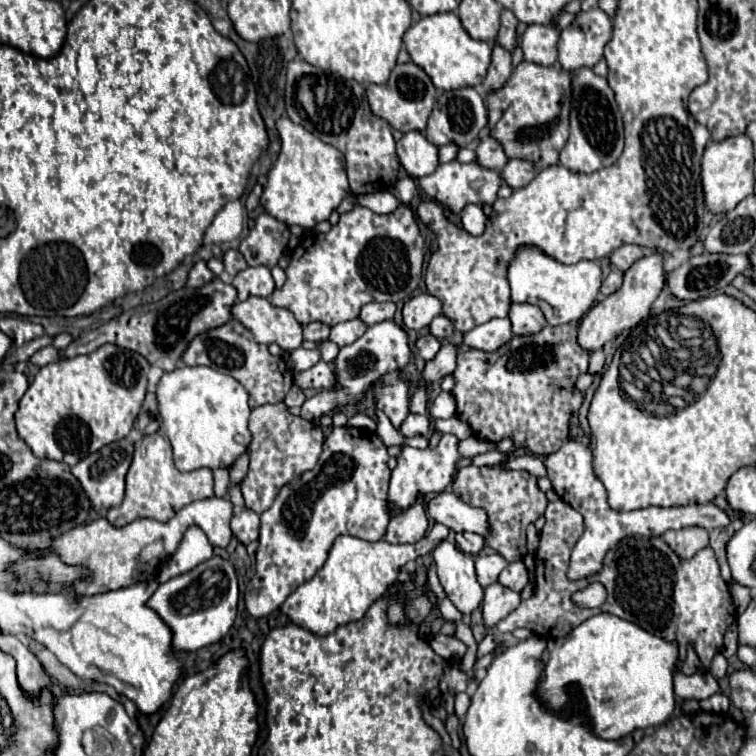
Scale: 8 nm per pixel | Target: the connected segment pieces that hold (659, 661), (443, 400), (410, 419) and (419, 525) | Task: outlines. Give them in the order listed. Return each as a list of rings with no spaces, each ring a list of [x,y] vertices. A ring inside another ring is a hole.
[[[598,613],[572,631],[562,639],[548,641],[546,671],[538,685],[538,697],[548,709],[566,709],[570,701],[566,687],[578,683],[586,703],[586,715],[592,719],[594,733],[602,739],[622,739],[636,729],[648,729],[668,721],[676,707],[676,641],[656,637],[612,613]]]
[[[442,391],[430,405],[430,417],[432,419],[448,419],[456,415],[456,401],[452,397],[452,393]]]
[[[408,413],[408,417],[400,425],[400,433],[404,437],[416,437],[416,435],[428,435],[430,431],[430,421],[426,415],[414,415]]]
[[[414,503],[408,511],[390,519],[384,539],[388,543],[416,543],[426,535],[426,531],[428,531],[428,519],[424,513],[424,505]]]

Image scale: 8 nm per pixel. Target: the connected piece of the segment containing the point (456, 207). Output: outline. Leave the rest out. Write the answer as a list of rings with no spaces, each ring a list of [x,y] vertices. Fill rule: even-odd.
[[[450,161],[450,163],[438,165],[432,175],[426,175],[426,177],[418,179],[418,183],[428,197],[432,197],[438,203],[450,207],[454,213],[460,213],[462,207],[468,205],[468,203],[476,203],[476,205],[488,203],[488,205],[492,205],[496,201],[496,193],[502,185],[502,179],[500,179],[500,173],[490,171],[490,169],[480,169],[480,165],[476,165],[476,163]]]

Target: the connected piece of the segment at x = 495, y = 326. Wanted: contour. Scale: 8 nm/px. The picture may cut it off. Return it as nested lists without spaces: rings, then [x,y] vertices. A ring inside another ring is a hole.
[[[490,319],[470,331],[464,333],[464,343],[472,349],[482,349],[482,351],[496,351],[504,341],[510,341],[512,329],[510,321],[504,319]]]

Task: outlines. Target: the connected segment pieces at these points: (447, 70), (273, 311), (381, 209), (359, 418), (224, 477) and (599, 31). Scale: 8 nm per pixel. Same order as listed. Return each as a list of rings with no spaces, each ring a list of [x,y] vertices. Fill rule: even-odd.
[[[436,13],[422,17],[404,33],[404,45],[410,53],[410,59],[428,73],[438,89],[478,87],[486,77],[492,57],[492,47],[486,41],[472,39],[456,13]]]
[[[248,297],[232,305],[232,317],[236,317],[248,331],[252,331],[258,343],[276,343],[284,351],[298,349],[302,345],[302,325],[288,313],[288,309],[274,307],[268,299]]]
[[[378,191],[378,193],[364,193],[364,195],[354,195],[354,201],[362,207],[372,209],[374,213],[392,213],[400,203],[390,191]]]
[[[356,411],[352,417],[348,417],[348,425],[350,427],[360,427],[360,429],[376,431],[376,419],[372,419],[370,415],[364,415],[360,411]]]
[[[214,469],[214,494],[217,497],[226,497],[230,487],[230,473],[228,469]]]
[[[600,7],[576,13],[576,19],[560,31],[558,61],[562,69],[576,71],[580,67],[594,67],[602,59],[610,35],[612,21]]]

